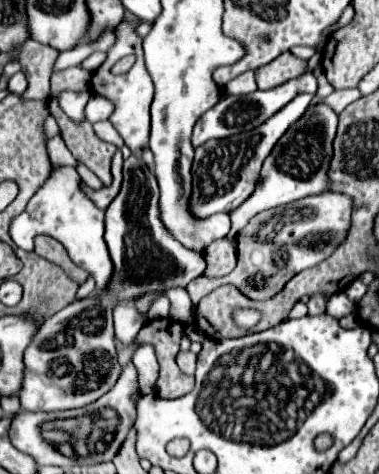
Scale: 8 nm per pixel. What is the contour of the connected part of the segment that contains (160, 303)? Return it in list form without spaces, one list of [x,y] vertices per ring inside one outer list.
[[[158,297],[148,309],[148,317],[150,319],[164,319],[164,317],[168,317],[168,307],[170,307],[168,297]]]

